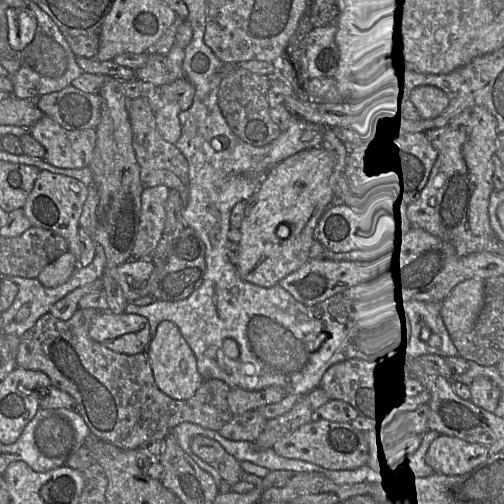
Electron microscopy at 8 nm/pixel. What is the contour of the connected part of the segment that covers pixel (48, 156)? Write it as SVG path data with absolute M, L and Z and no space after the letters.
M43 115L29 133L45 148L44 160L49 164L66 169L89 166L97 141L94 128L68 130Z

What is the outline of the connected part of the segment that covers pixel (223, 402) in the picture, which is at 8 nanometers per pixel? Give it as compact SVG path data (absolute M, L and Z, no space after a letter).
M78 308L76 312L73 314L73 316L68 320L60 320L54 317L51 313L46 313L43 316L41 316L36 323L28 329L21 337L19 342L19 347L16 354L16 364L20 368L24 368L27 370L38 370L41 372L44 372L51 380L51 385L61 391L67 392L69 395L71 395L79 406L79 414L84 419L85 423L87 424L87 427L90 430L91 436L104 440L116 447L119 447L124 450L133 450L140 448L143 444L151 441L158 441L158 440L164 440L168 434L172 431L172 429L183 423L183 422L190 422L193 424L197 424L203 428L219 431L228 421L230 421L233 417L233 414L230 410L229 404L228 404L228 393L231 389L231 387L219 379L208 379L204 380L203 383L200 385L200 387L197 389L195 394L187 399L187 400L176 400L165 393L163 393L158 386L156 385L153 371L151 368L150 359L148 357L147 352L141 352L135 355L126 355L122 353L115 352L113 350L110 350L109 348L103 346L102 344L94 341L90 335L89 335L89 328L91 321L93 317L99 313L99 310L95 309L81 309Z

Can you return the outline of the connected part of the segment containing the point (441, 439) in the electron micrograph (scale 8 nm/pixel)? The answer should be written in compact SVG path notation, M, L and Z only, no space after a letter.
M440 435L428 450L428 463L435 473L443 475L462 475L489 457L488 447L469 443L457 437Z

